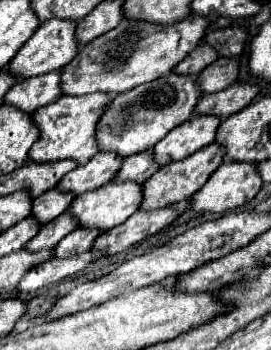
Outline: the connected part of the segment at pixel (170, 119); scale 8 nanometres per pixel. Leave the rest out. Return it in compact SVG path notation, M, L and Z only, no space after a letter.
M174 72L160 76L154 82L140 84L128 92L116 94L96 124L94 138L100 152L114 152L118 158L128 158L156 146L172 128L186 122L200 98L200 90L194 78L186 78Z

